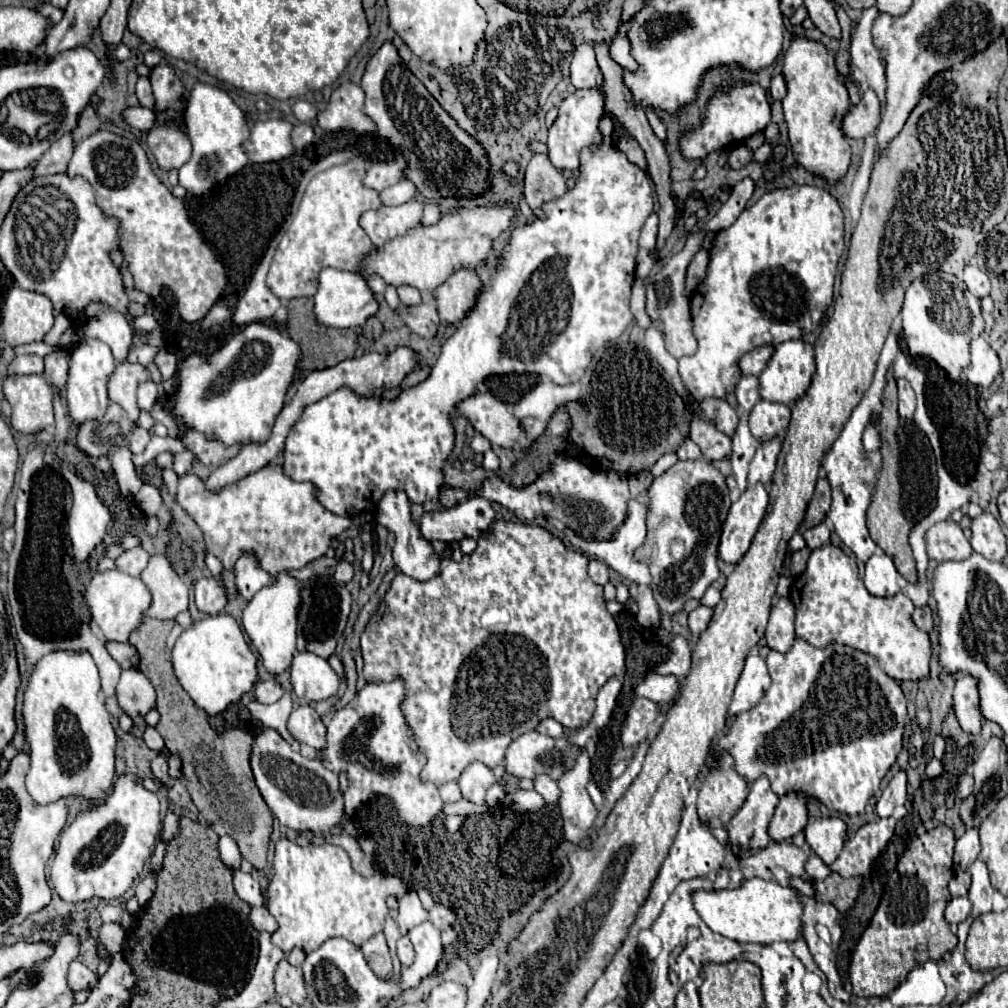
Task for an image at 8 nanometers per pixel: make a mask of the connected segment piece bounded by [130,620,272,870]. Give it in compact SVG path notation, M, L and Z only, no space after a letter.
M142 620L142 624L130 636L130 644L134 644L134 648L138 650L138 656L140 656L138 670L148 676L148 680L152 682L152 686L156 690L156 706L158 706L158 712L160 712L160 722L156 724L156 730L164 738L166 748L170 752L180 754L182 776L186 778L188 792L190 792L196 808L200 810L200 814L206 818L206 822L212 824L212 826L222 828L230 838L234 838L242 856L248 862L252 862L254 868L264 870L266 868L266 856L268 856L268 840L270 840L270 834L272 834L272 812L268 810L266 802L262 800L262 796L260 796L260 792L254 784L254 778L252 778L252 770L250 770L252 734L246 732L246 730L240 730L240 728L228 728L228 730L222 730L218 734L208 724L204 710L200 710L192 702L192 698L188 698L188 694L184 694L184 688L180 686L180 682L176 682L172 664L166 656L166 638L168 638L170 630L174 628L174 624L176 622L170 622L170 620Z

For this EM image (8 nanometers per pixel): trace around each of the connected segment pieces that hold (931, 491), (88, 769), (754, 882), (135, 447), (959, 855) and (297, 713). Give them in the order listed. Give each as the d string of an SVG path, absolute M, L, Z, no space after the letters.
M892 366L888 368L882 404L884 408L880 412L880 424L878 424L880 438L882 438L882 446L880 446L882 470L876 482L876 490L872 494L866 526L870 530L872 540L894 560L896 570L908 582L916 582L918 580L916 562L908 544L908 532L914 526L914 522L924 518L936 506L936 476L932 474L930 458L922 458L922 456L932 456L934 452L926 434L920 432L912 422L904 422L898 414L896 380L892 374Z
M54 650L36 662L24 692L24 722L30 752L26 788L38 804L64 796L84 796L98 802L114 782L116 734L100 700L100 678L86 650Z
M752 878L744 880L734 890L698 890L692 892L692 902L712 932L736 942L770 944L776 940L792 942L802 936L802 906L798 904L798 892L790 886L784 888L774 880Z
M136 424L136 426L130 430L130 434L128 434L128 446L130 446L132 454L144 452L144 448L148 446L148 442L150 442L150 432L148 432L146 428L142 428L142 426Z
M979 828L968 830L968 832L956 842L956 848L954 848L954 866L956 866L958 870L966 870L966 868L978 858L979 852Z
M308 704L292 710L292 714L288 718L288 732L298 742L308 744L316 750L324 748L324 744L326 744L326 728L322 724L322 718Z

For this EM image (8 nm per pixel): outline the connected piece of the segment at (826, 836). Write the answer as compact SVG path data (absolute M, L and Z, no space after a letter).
M816 818L810 820L804 828L806 842L816 856L822 858L824 864L832 864L846 840L846 824L840 818Z

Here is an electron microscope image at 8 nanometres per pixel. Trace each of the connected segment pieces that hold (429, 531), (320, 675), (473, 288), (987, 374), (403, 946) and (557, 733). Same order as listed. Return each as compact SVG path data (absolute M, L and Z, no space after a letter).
M470 498L464 504L458 504L450 510L426 512L418 520L420 536L428 542L442 540L454 542L464 536L478 538L480 532L488 530L494 522L494 510L486 498Z
M298 652L290 664L290 682L298 698L326 700L338 690L338 676L330 664L308 652Z
M460 268L448 282L440 284L432 296L438 304L440 320L446 324L458 324L464 314L474 306L476 292L482 288L482 280L476 276L474 270Z
M978 336L970 342L970 366L964 368L964 376L974 386L988 388L1000 374L1000 360L990 348L986 336Z
M402 936L398 940L398 958L402 962L402 966L410 966L414 962L414 948L408 936Z
M546 718L538 724L536 728L540 734L546 734L546 736L552 736L552 738L562 738L564 736L564 730L560 726L560 722L556 722L554 718Z

